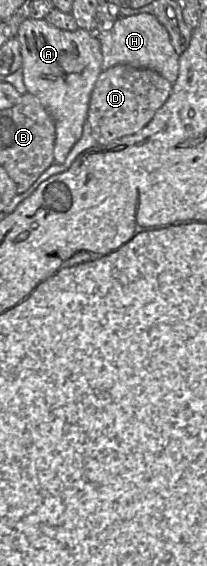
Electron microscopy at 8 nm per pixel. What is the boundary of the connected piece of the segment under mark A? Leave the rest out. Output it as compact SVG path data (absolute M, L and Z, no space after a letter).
M26 19L17 31L16 38L20 43L22 56L21 70L27 92L34 95L52 117L55 124L55 142L53 164L62 164L71 148L81 138L84 123L87 120L89 102L95 83L102 72L101 45L95 32L84 29L67 31L59 29L45 19Z

